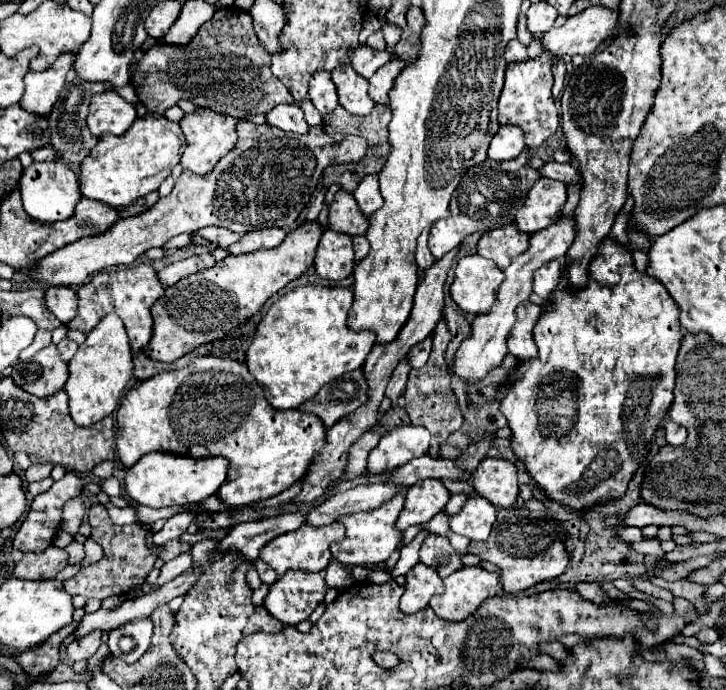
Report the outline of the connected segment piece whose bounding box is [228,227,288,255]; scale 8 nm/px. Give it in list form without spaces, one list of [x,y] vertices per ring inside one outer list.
[[[260,229],[260,231],[252,231],[246,233],[238,243],[230,245],[228,251],[232,255],[242,255],[242,253],[252,253],[258,249],[268,249],[268,247],[278,247],[284,239],[286,239],[286,231],[284,229]]]

